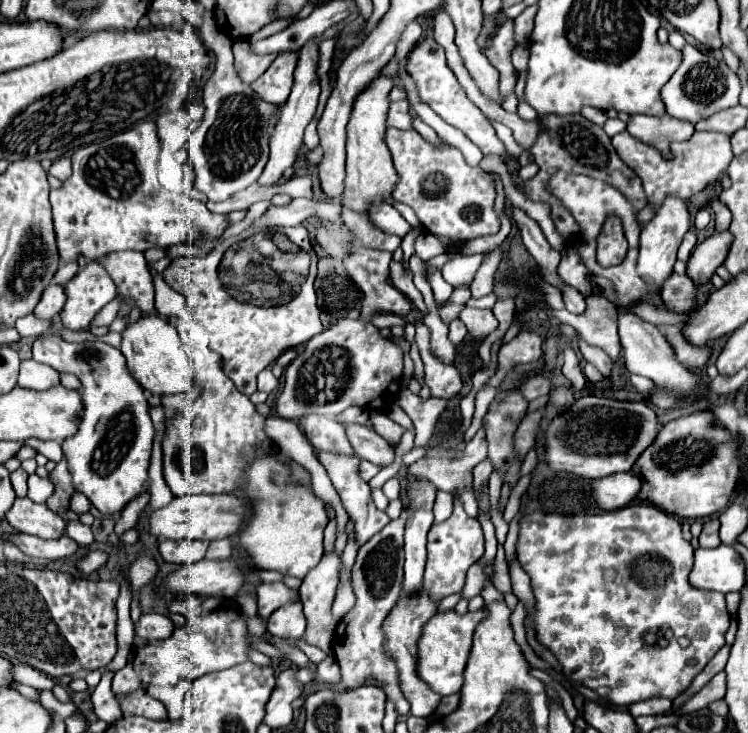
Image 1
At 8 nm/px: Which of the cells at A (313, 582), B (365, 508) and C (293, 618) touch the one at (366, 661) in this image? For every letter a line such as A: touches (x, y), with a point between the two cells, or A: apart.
A: touches (331, 639)
B: touches (375, 534)
C: apart

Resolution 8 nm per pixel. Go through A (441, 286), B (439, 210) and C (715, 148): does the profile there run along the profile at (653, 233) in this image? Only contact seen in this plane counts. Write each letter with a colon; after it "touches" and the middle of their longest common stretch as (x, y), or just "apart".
A: apart
B: apart
C: touches (672, 195)

